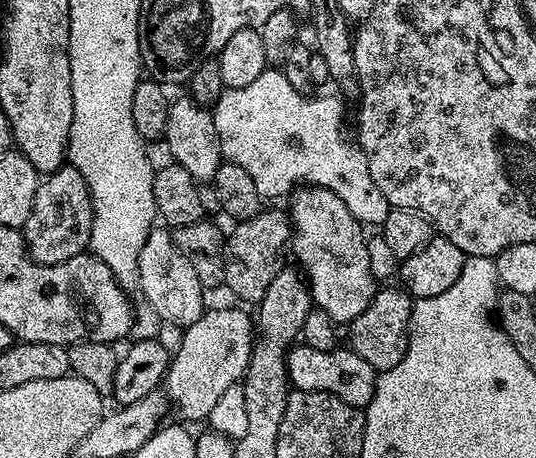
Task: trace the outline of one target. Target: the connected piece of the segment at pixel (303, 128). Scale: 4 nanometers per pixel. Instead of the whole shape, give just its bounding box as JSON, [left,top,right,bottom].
[211,66,391,226]

